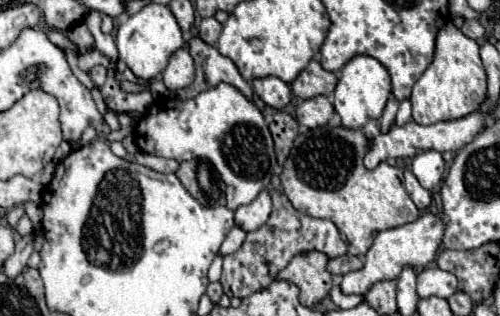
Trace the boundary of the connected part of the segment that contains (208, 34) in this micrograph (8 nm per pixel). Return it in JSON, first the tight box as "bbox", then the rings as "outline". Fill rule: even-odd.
{"bbox":[198,17,222,45],"outline":[[[206,17],[206,19],[202,19],[198,31],[200,31],[200,37],[202,37],[206,43],[214,45],[214,43],[218,41],[220,33],[222,33],[222,23],[218,23],[214,17]]]}

